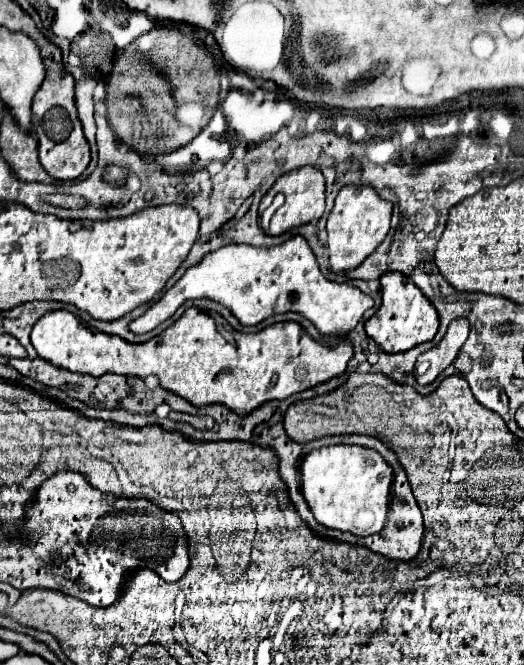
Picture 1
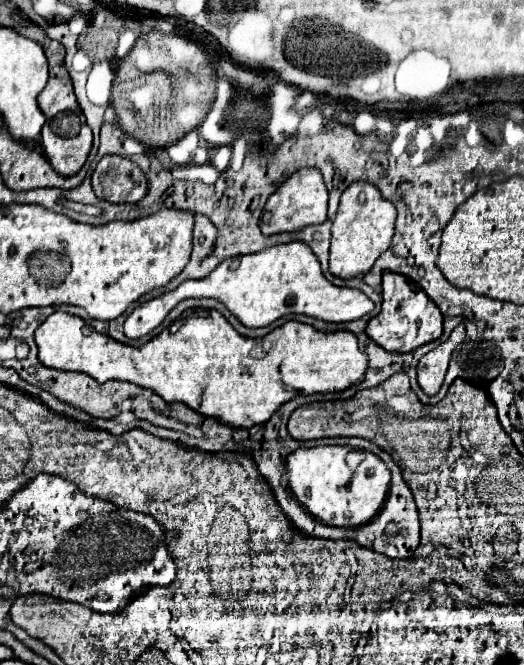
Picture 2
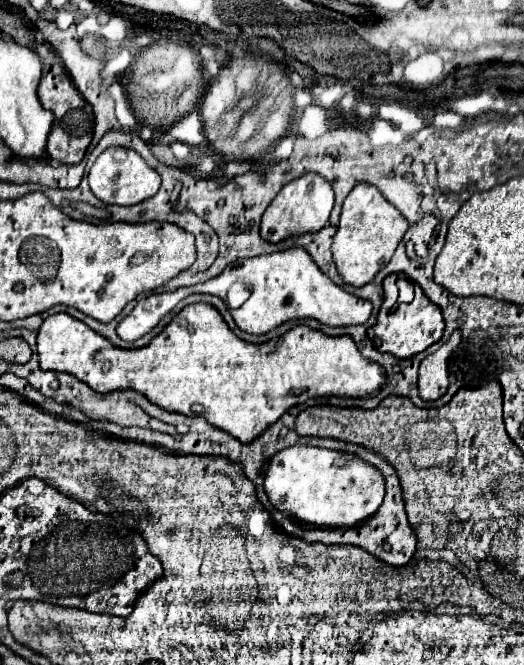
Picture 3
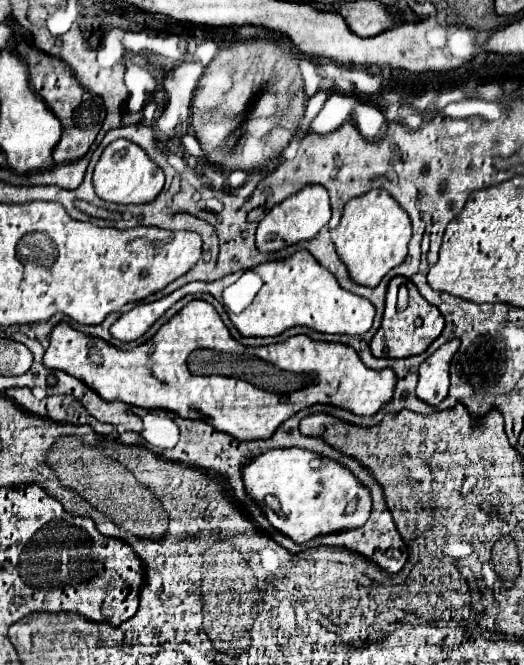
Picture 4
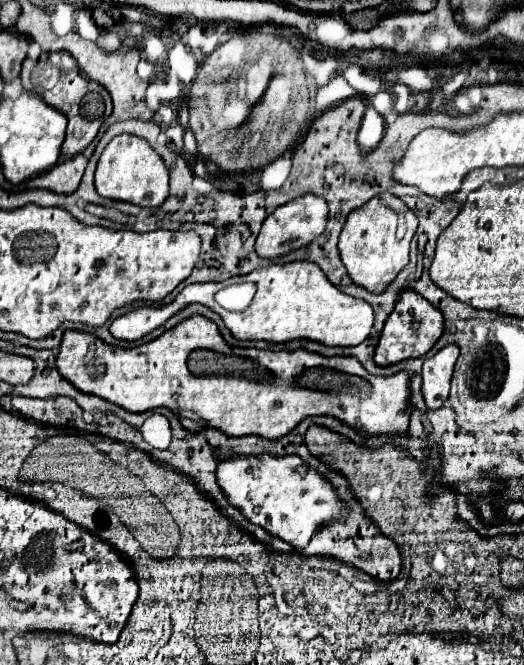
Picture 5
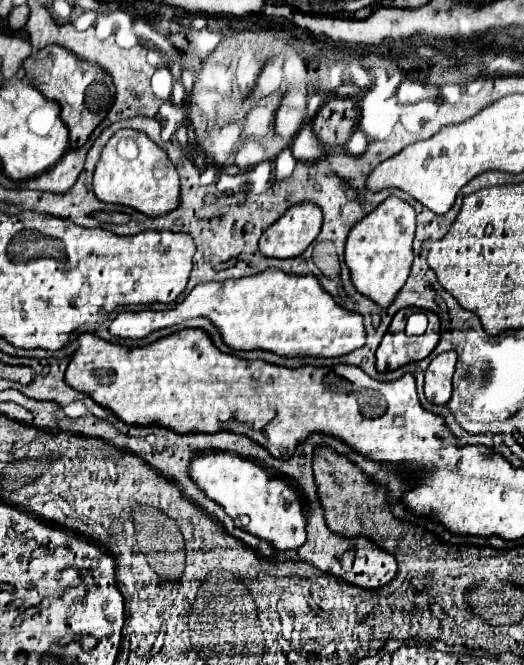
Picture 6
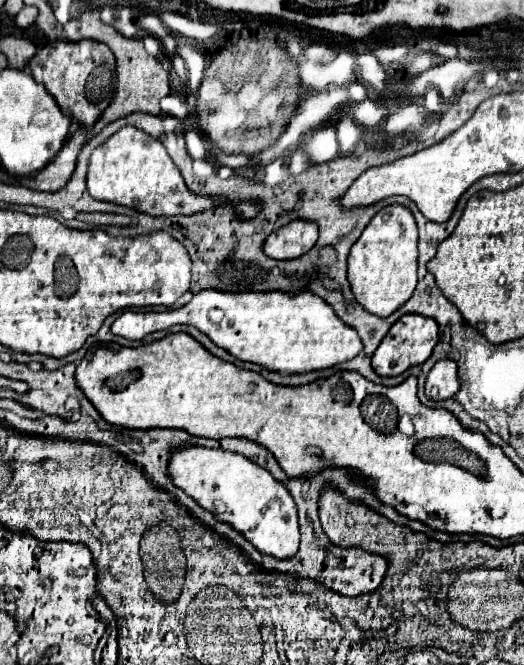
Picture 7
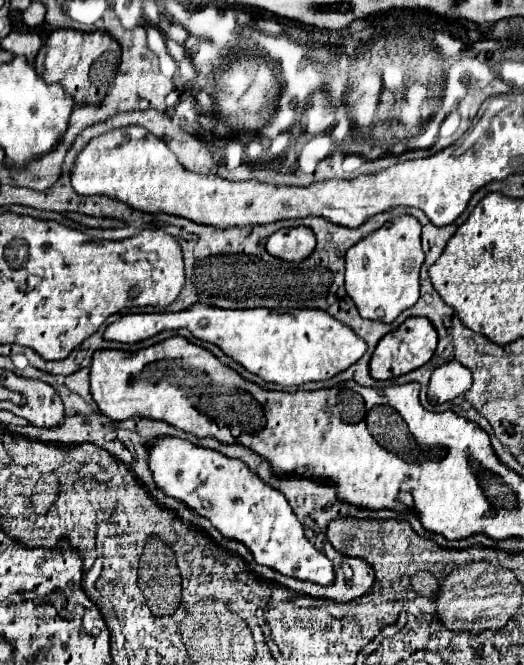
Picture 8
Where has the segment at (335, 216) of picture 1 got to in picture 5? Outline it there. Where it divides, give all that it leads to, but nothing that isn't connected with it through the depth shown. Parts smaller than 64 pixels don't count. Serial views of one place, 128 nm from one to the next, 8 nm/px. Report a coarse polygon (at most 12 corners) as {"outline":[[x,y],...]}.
{"outline":[[384,192],[348,214],[338,250],[382,292],[408,264],[418,220]]}

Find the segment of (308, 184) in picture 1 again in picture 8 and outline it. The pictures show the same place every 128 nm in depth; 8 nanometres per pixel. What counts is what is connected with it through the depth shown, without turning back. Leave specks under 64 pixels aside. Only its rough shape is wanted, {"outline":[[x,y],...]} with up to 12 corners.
{"outline":[[306,226],[282,228],[268,254],[288,262],[308,258],[316,236]]}

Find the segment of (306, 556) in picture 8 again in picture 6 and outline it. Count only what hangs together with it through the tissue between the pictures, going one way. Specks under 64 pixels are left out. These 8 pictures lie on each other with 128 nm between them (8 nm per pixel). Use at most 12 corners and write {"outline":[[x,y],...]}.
{"outline":[[210,452],[190,476],[238,528],[294,550],[304,492],[254,460]]}

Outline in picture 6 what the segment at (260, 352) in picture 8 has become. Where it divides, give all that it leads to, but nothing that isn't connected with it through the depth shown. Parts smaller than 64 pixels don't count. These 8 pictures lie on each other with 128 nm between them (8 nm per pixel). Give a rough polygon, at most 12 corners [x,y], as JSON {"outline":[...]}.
{"outline":[[312,274],[204,282],[172,310],[122,312],[144,338],[210,318],[234,350],[344,356],[364,316]]}

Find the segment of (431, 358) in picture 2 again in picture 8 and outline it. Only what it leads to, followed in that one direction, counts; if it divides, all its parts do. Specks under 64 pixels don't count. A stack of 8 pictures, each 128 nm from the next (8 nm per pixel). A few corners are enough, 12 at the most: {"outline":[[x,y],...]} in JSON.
{"outline":[[460,362],[434,368],[428,398],[452,402],[472,386],[472,372]]}

